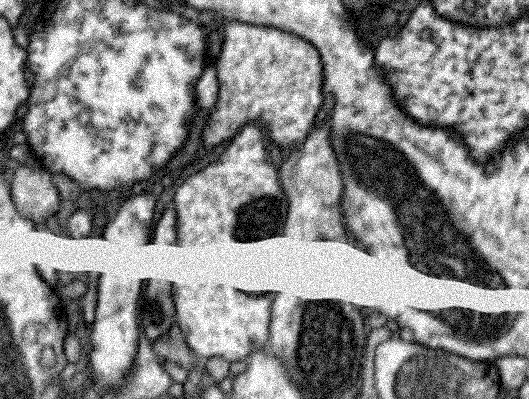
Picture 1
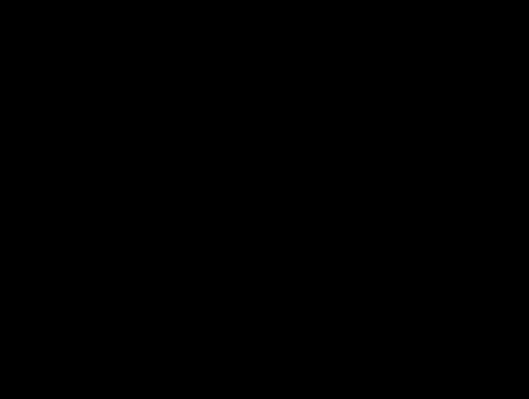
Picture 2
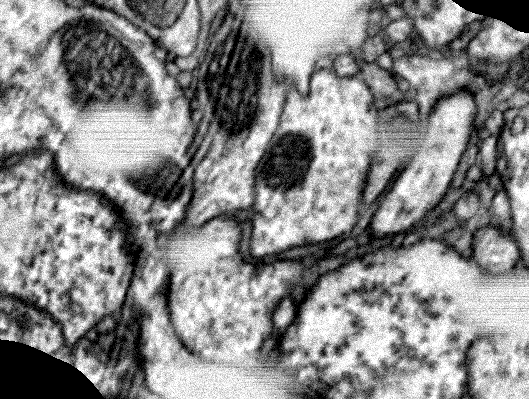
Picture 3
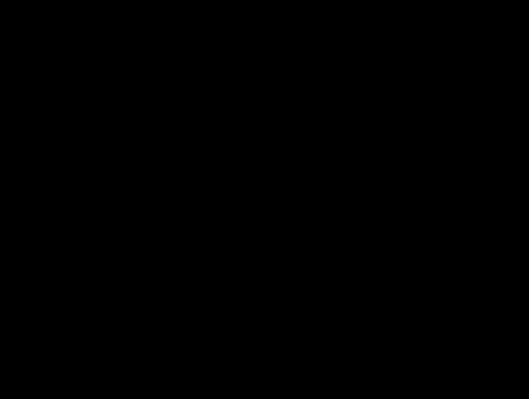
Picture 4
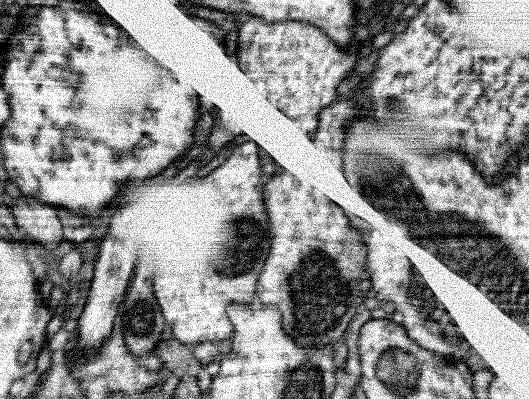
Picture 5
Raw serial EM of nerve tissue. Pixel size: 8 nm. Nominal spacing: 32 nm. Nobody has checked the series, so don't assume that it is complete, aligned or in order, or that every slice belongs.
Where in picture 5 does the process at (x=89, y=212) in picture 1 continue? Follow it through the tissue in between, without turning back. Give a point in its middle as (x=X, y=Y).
(x=70, y=265)

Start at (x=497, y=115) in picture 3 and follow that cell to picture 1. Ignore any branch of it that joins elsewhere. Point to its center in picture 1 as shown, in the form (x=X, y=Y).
(x=71, y=348)

